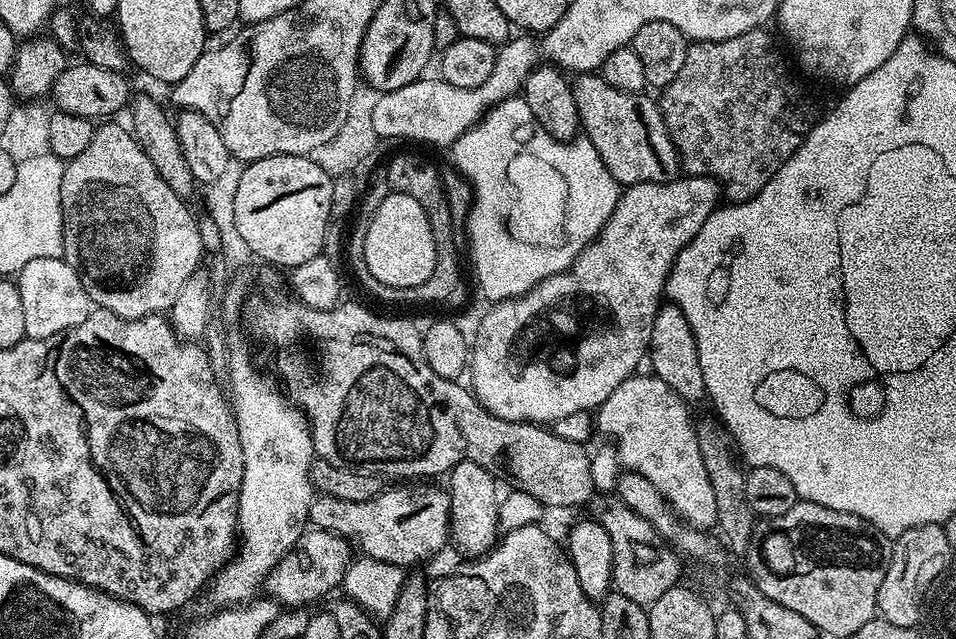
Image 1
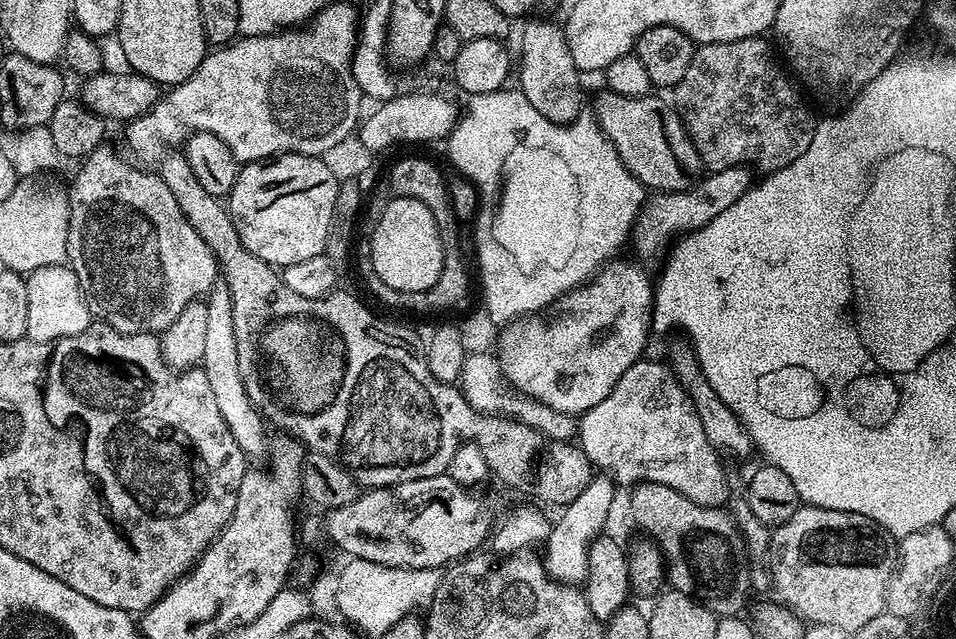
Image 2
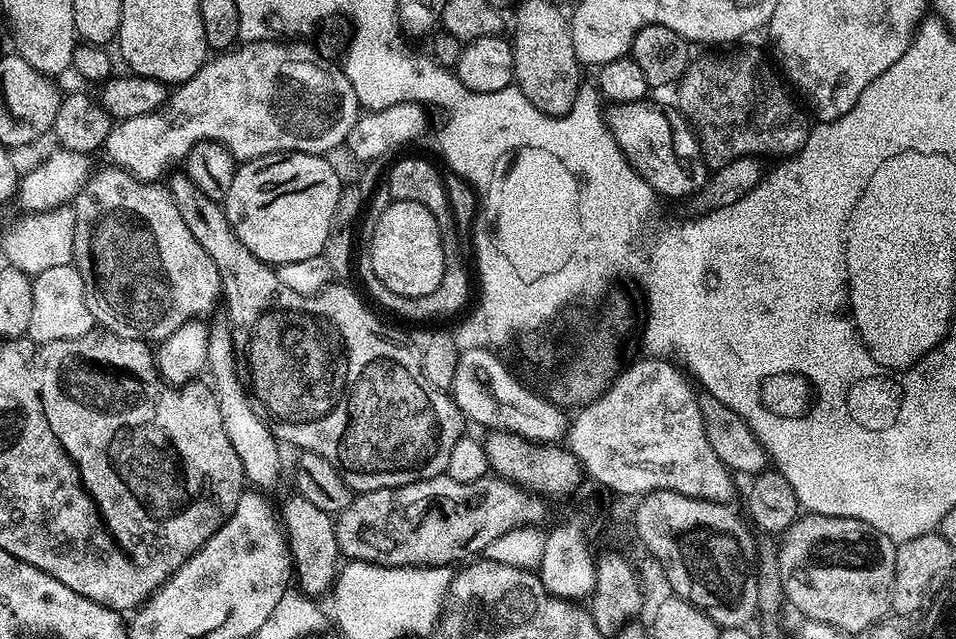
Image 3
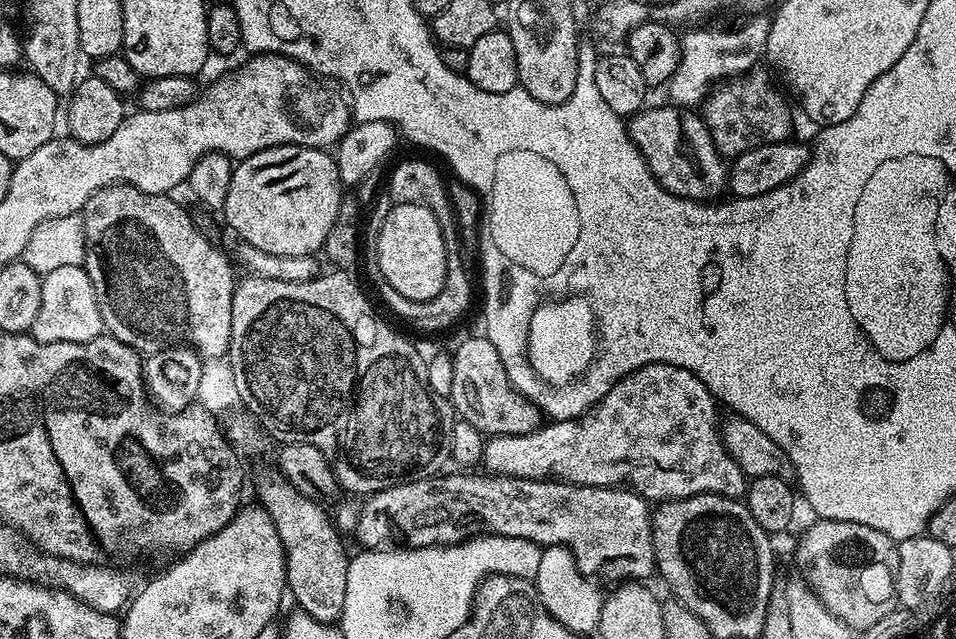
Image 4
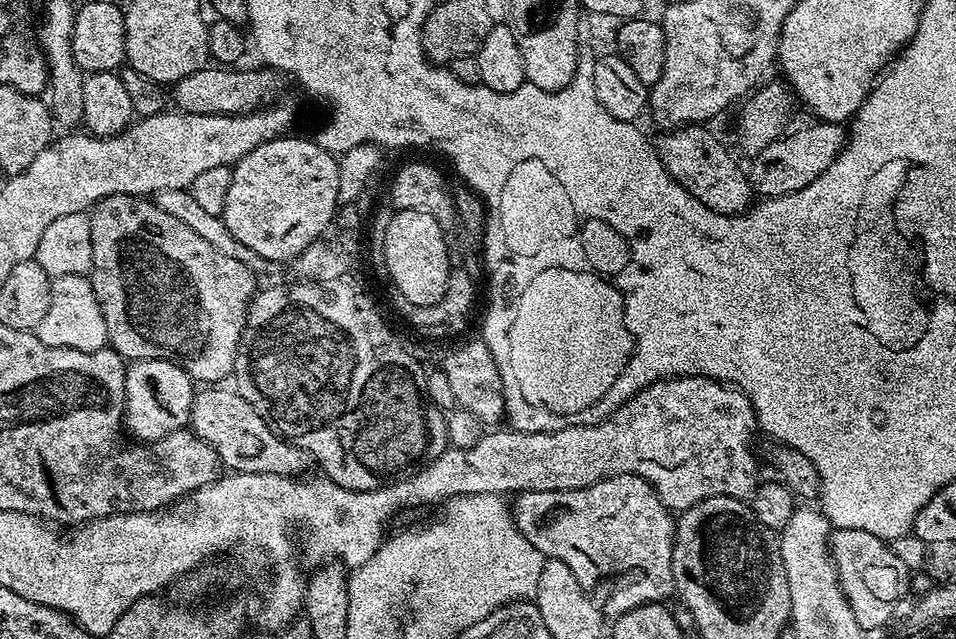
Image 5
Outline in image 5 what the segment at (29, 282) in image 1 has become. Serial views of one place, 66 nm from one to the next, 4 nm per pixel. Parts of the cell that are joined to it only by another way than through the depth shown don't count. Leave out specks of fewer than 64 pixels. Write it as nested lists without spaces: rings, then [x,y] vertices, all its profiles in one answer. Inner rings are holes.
[[[78,274],[55,277],[50,290],[50,306],[34,331],[37,338],[46,346],[87,352],[105,347],[108,344],[106,318],[102,318],[102,310],[98,306],[98,298],[92,289],[91,279]]]

